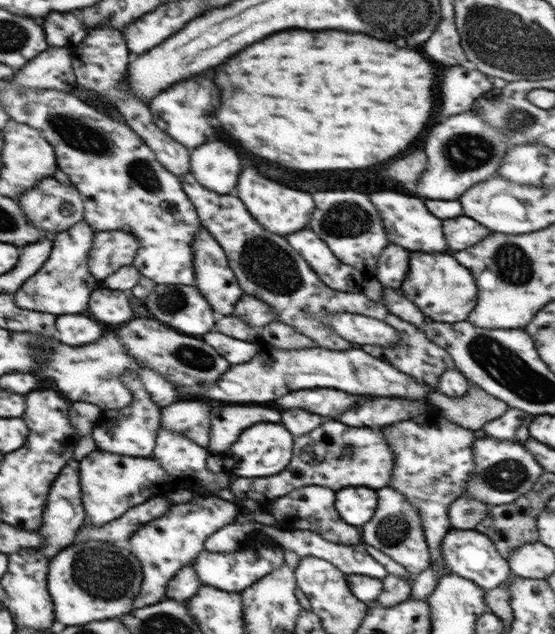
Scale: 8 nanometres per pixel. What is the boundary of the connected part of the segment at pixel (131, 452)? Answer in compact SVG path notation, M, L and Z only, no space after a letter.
M125 370L125 374L121 374L121 378L128 382L129 389L133 393L133 401L129 406L119 410L102 410L92 431L92 437L99 450L126 455L130 458L151 458L156 443L157 430L161 425L162 408L157 403L153 403L143 382L133 371Z

